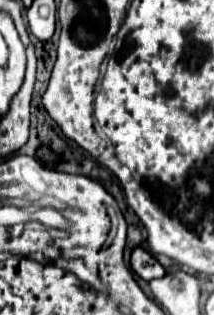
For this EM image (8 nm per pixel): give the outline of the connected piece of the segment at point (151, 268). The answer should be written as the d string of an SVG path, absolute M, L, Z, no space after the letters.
M141 247L133 249L133 253L131 253L131 269L145 281L165 275L165 269L159 265L159 261L149 251L145 251Z

